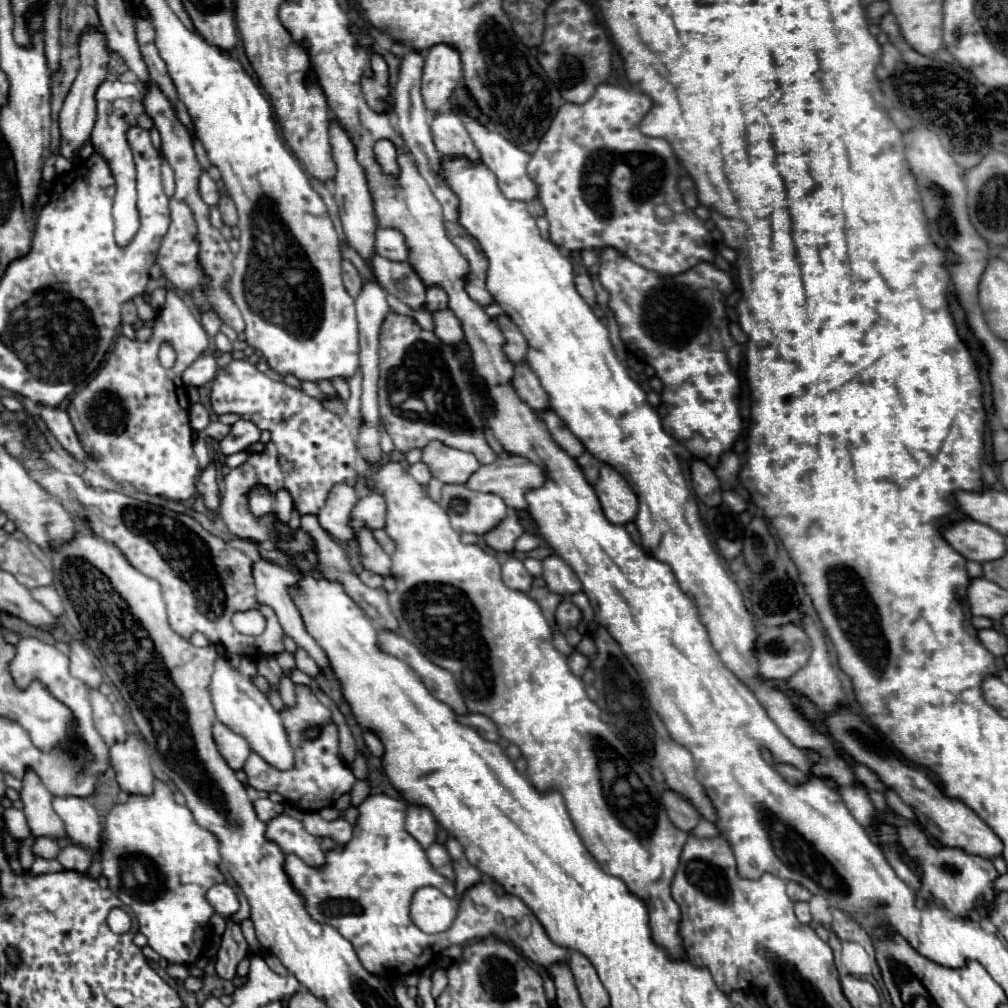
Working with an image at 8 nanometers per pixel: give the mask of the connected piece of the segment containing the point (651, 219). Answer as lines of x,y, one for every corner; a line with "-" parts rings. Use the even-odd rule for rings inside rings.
602,83
594,95
582,103
564,103
538,149
528,163
528,175
538,187
538,199
546,211
550,223
550,241
566,251
596,251
614,247
624,257
642,265
658,275
678,275
700,261
714,261
714,243
708,227
702,219
688,209
678,193
678,161
672,147
664,139
644,137
638,129
644,115
652,109
652,99
638,89
626,89
622,85
-
668,205
672,209
672,221
660,221
656,207

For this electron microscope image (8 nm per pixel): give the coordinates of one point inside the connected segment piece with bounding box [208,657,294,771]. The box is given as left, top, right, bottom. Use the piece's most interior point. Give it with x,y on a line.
238,703

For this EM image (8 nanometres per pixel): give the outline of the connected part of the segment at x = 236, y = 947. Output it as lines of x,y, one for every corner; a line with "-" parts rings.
226,917
226,931
222,935
222,947
218,951
218,961
216,961
218,975
224,979
234,979
236,967
240,959
244,959
246,951
248,951
248,943
242,935
240,923

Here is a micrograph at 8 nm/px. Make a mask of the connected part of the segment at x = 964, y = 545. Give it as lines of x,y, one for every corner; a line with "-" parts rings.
962,519
948,525
948,529
944,529
944,537
948,537
948,543
962,557
978,563
998,559
1006,551
1004,535
972,519

